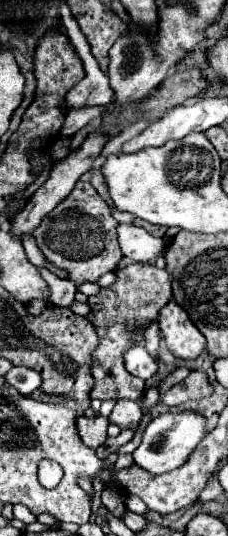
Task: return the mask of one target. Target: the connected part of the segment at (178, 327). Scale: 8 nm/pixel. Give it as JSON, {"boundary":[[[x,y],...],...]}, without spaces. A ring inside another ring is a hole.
{"boundary":[[[173,299],[161,309],[159,327],[169,351],[181,359],[195,359],[205,349],[205,337],[191,323],[187,311]]]}

